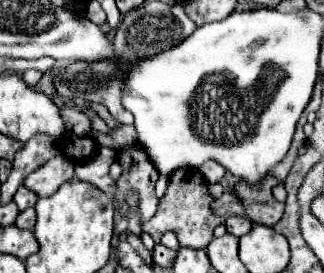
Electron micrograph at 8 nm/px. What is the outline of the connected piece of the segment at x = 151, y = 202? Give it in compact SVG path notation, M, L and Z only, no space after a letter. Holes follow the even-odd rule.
M142 147L122 149L118 161L124 167L124 171L118 179L118 189L116 189L116 197L118 197L120 207L122 207L120 213L128 217L130 231L140 235L142 223L156 215L158 199L154 195L154 185L158 181L158 171L152 167L152 163L150 163L150 159ZM124 191L136 191L138 209L132 209L124 201Z

